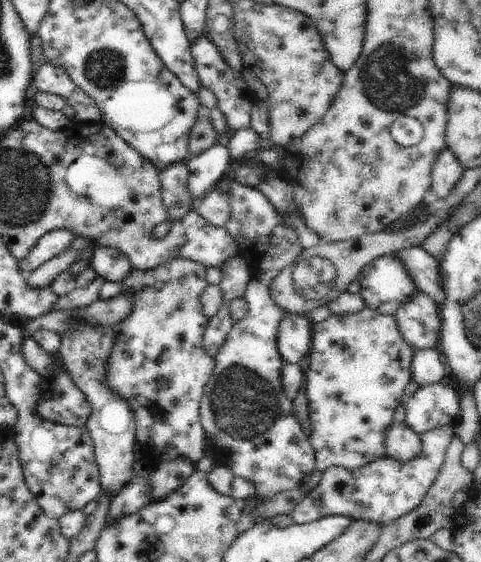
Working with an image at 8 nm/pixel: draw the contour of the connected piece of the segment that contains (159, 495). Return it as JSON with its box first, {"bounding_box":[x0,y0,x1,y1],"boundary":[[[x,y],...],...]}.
{"bounding_box":[147,456,195,503],"boundary":[[[187,456],[177,458],[177,462],[163,462],[147,478],[151,486],[151,503],[169,498],[175,490],[193,474],[195,466]]]}

